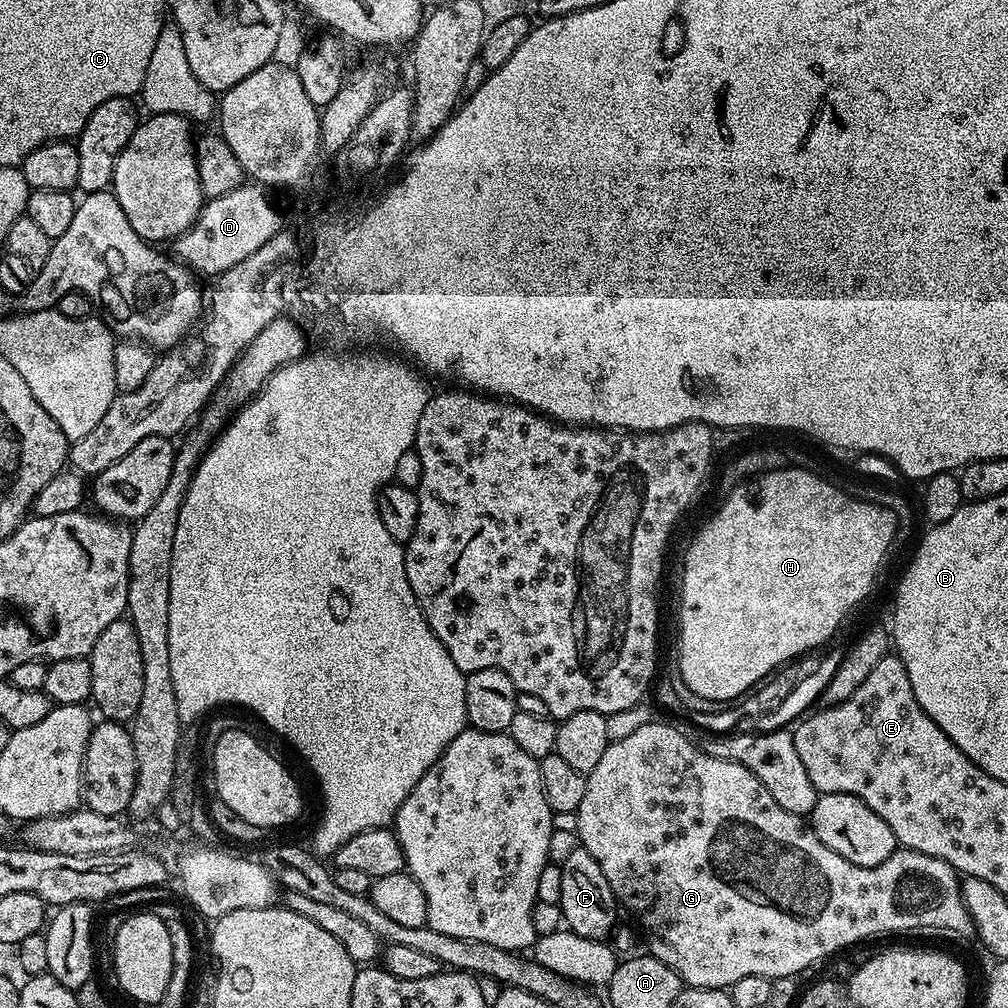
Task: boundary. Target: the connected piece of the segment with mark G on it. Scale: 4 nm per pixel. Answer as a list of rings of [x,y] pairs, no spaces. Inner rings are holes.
[[[653,722],[646,726],[641,726],[638,730],[627,735],[626,738],[618,738],[613,740],[606,746],[606,754],[602,754],[602,758],[598,761],[598,766],[594,766],[594,770],[587,773],[586,776],[586,794],[582,798],[582,806],[578,806],[578,810],[574,813],[576,820],[576,832],[580,835],[578,840],[579,847],[584,848],[594,857],[594,862],[598,862],[598,866],[602,866],[602,874],[606,874],[606,882],[610,882],[610,890],[617,898],[619,907],[624,908],[628,912],[633,912],[636,915],[636,920],[640,923],[640,928],[644,931],[644,940],[648,943],[647,951],[654,957],[658,958],[658,962],[666,962],[666,966],[670,966],[670,970],[674,970],[674,974],[678,974],[685,985],[690,988],[722,988],[725,990],[731,989],[734,982],[738,982],[741,978],[746,978],[750,974],[762,974],[762,978],[770,978],[777,980],[783,976],[799,977],[800,972],[807,970],[811,964],[816,964],[819,960],[824,960],[827,956],[835,954],[839,948],[848,948],[851,944],[856,944],[859,940],[864,940],[867,936],[876,936],[879,932],[916,932],[919,928],[929,928],[932,932],[969,932],[973,931],[972,919],[964,905],[962,898],[962,890],[960,889],[962,880],[956,869],[951,868],[946,862],[942,862],[942,858],[930,858],[930,854],[918,854],[909,848],[900,848],[894,854],[890,854],[890,858],[886,858],[886,862],[882,862],[878,866],[871,868],[870,866],[854,866],[850,862],[846,862],[846,858],[842,858],[842,854],[834,854],[834,850],[830,850],[830,846],[820,841],[818,834],[814,834],[814,830],[810,827],[809,821],[803,816],[795,816],[790,814],[790,810],[782,810],[782,806],[778,806],[778,802],[774,802],[774,797],[771,796],[770,790],[766,790],[766,786],[762,786],[762,782],[758,782],[758,778],[754,774],[750,774],[750,770],[746,770],[746,766],[742,766],[733,760],[726,758],[718,758],[714,754],[705,752],[703,747],[691,744],[678,729],[672,724],[659,724]]]

